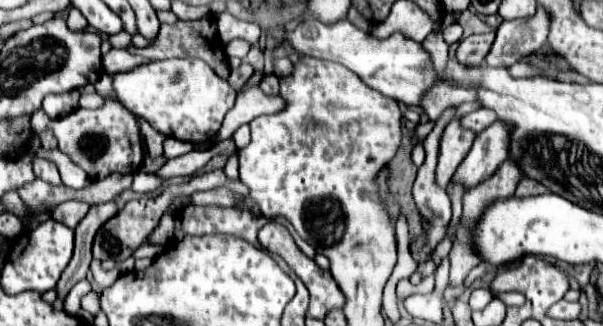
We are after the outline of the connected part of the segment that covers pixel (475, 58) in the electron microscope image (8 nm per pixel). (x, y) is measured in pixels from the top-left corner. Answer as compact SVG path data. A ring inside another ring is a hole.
M494 33L470 35L460 41L456 51L456 61L462 65L482 65L494 41Z

